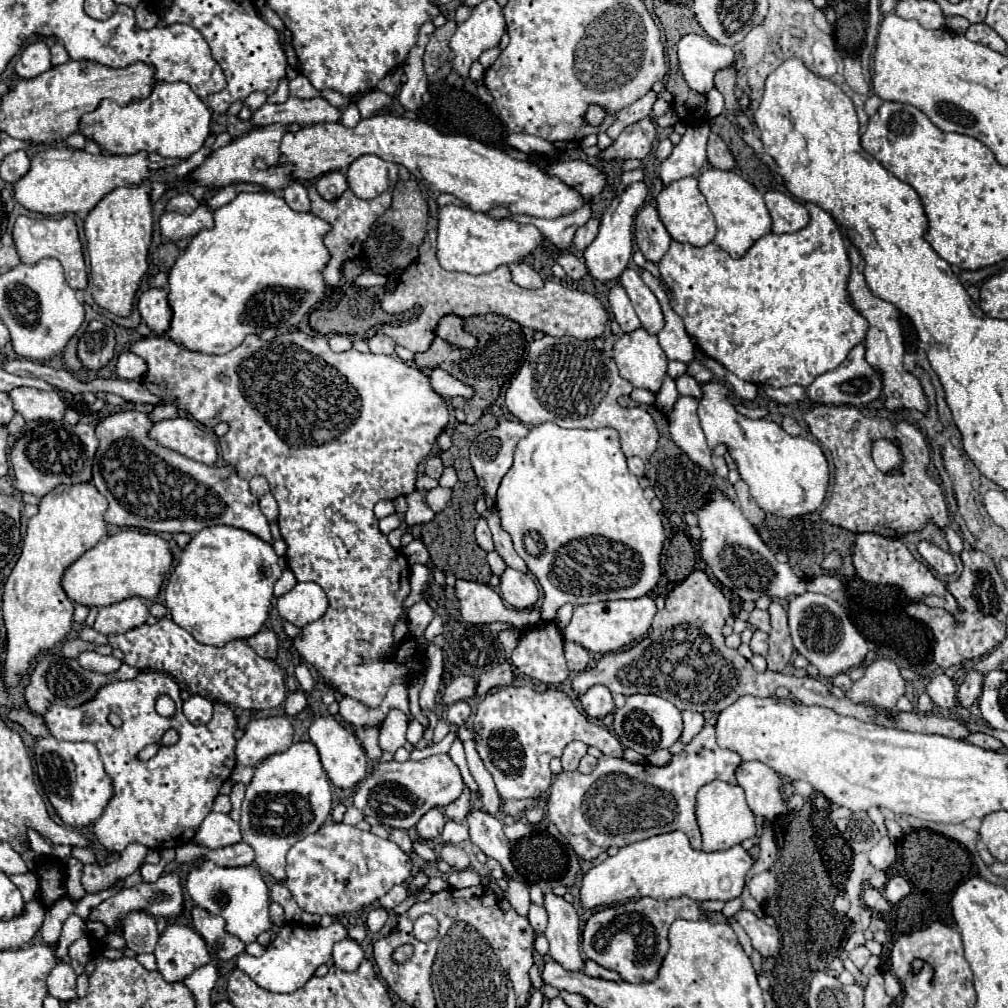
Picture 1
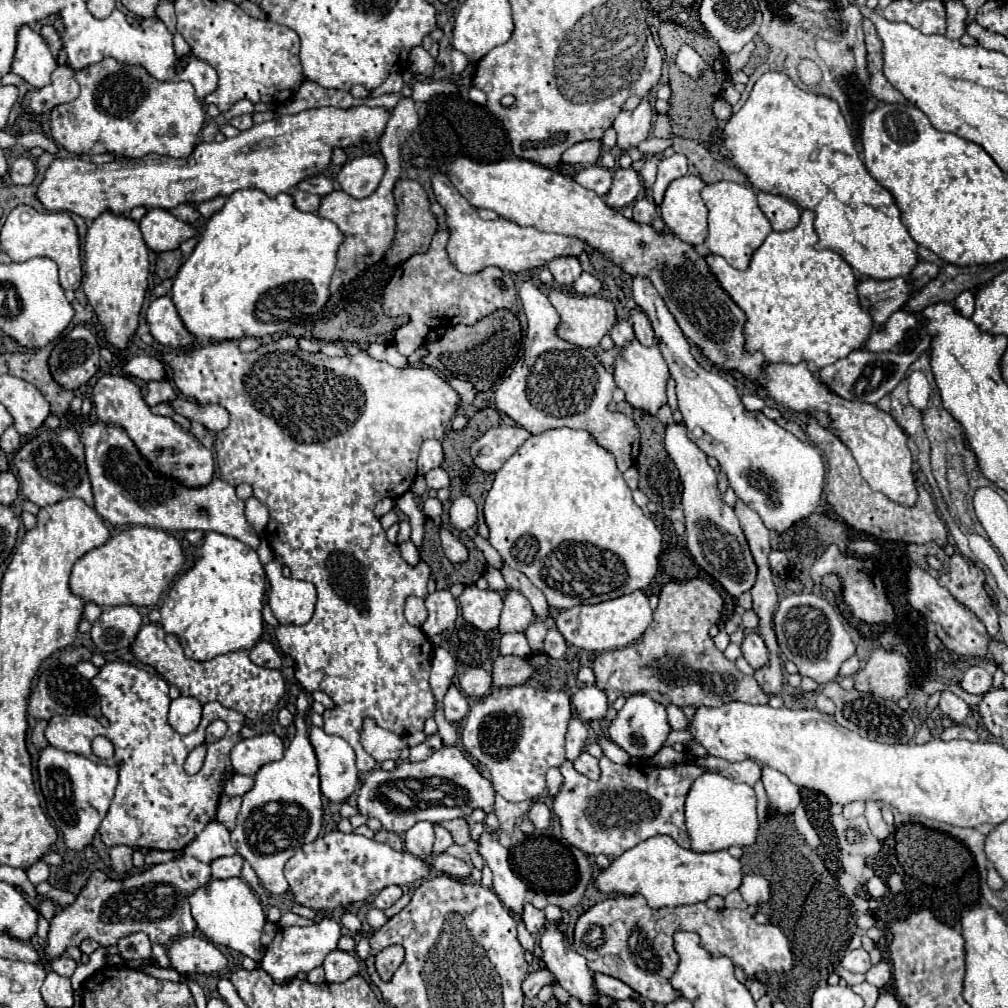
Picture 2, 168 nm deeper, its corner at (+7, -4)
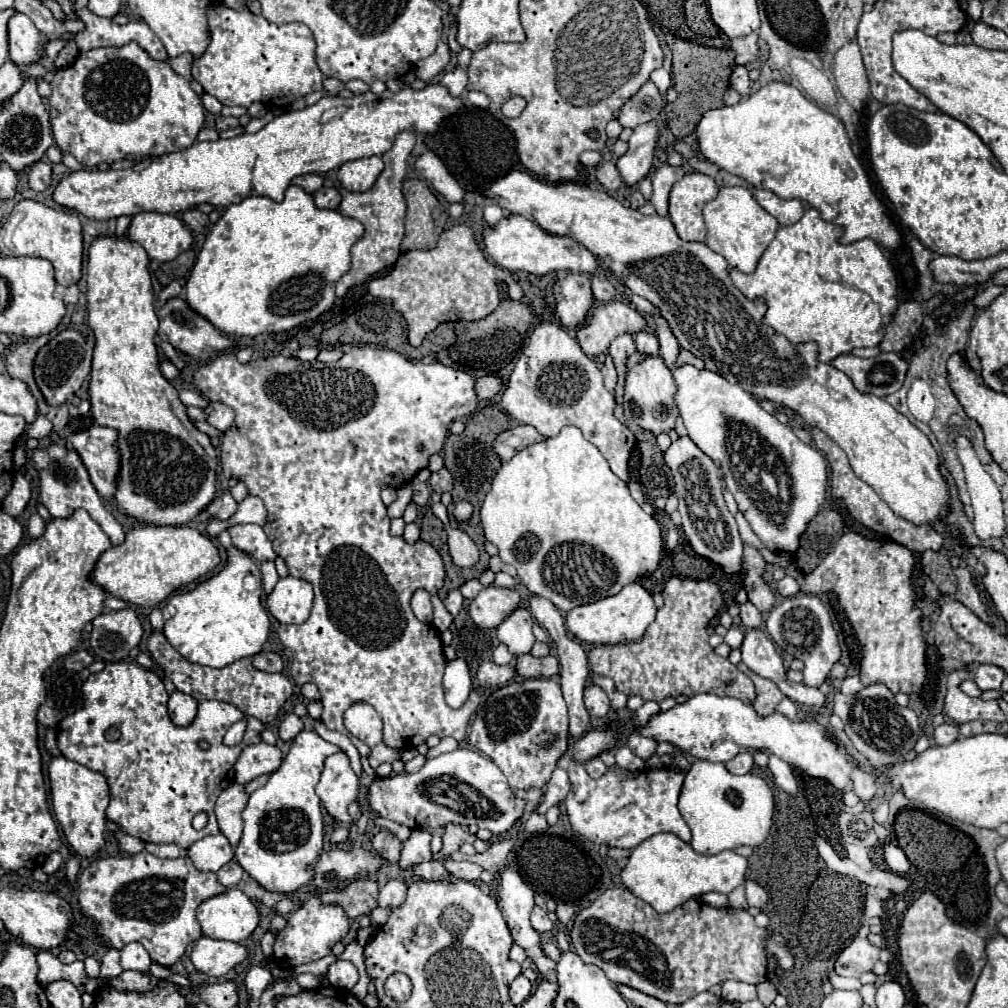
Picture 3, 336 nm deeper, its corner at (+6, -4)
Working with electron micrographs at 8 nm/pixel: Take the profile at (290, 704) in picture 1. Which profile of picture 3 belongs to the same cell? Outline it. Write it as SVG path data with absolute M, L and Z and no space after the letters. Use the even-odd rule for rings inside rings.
M289 714L289 716L279 724L279 738L281 738L283 742L291 742L301 730L303 730L303 720L297 718L295 714Z

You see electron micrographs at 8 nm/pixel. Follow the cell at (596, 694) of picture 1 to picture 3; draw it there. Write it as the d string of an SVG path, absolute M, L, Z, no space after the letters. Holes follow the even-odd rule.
M591 684L591 686L585 688L585 706L587 706L587 710L589 710L591 716L599 716L599 718L605 716L609 712L609 708L611 708L605 690L599 688L599 686L595 686L595 684Z

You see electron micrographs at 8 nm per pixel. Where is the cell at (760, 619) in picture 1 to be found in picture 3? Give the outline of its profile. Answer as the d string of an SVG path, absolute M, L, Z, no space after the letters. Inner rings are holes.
M743 602L739 604L739 610L741 610L741 622L745 628L759 628L761 622L763 622L763 616L761 612L751 604L751 602Z

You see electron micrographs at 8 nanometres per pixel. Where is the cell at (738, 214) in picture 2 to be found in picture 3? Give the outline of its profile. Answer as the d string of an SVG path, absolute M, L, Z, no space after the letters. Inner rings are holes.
M733 186L733 188L719 188L717 198L713 198L711 202L705 204L703 208L703 218L707 224L707 240L705 244L721 254L731 268L751 274L761 258L761 254L765 252L765 248L771 244L771 240L777 234L779 222L767 212L763 210L753 192L743 188L743 186Z

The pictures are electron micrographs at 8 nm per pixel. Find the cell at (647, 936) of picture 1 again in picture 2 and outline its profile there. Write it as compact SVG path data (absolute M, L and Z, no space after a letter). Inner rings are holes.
M614 896L586 910L574 928L574 948L588 960L592 972L614 976L656 1004L670 1004L678 998L678 992L670 986L670 976L678 964L678 954L672 946L672 934L676 930L698 932L702 938L700 944L712 956L724 954L732 958L750 978L756 972L788 972L792 968L788 938L772 924L756 924L746 910L710 910L704 902L654 910L642 896Z

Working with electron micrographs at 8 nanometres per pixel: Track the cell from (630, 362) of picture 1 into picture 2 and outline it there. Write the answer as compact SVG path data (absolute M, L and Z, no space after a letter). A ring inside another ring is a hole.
M638 340L628 342L628 346L620 348L614 360L614 380L616 386L626 392L626 400L640 410L656 414L656 410L666 404L666 380L668 380L668 366L658 350L658 346L642 346Z

